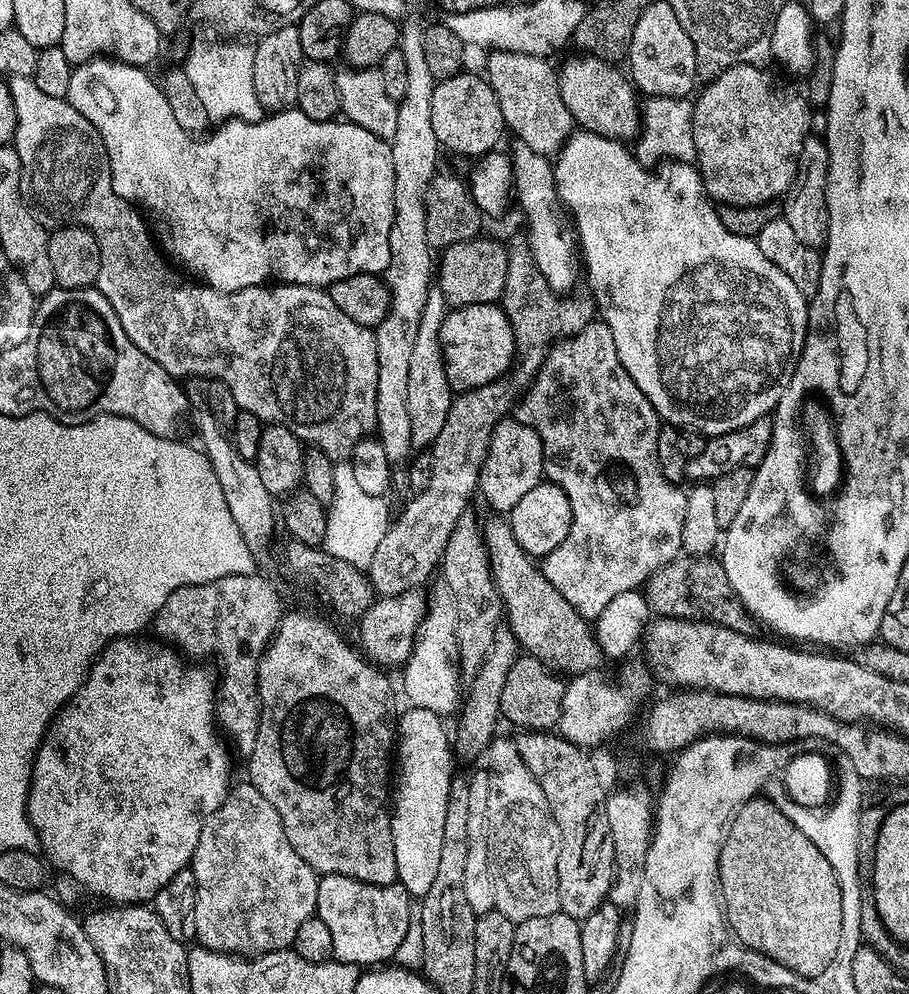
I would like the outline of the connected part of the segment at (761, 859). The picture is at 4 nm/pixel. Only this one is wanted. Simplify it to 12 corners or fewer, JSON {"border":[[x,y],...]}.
{"border":[[755,796],[724,836],[724,916],[799,976],[835,962],[842,890]]}

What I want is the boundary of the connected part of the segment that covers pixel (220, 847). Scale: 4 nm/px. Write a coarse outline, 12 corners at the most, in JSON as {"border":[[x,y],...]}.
{"border":[[237,783],[198,834],[199,947],[291,949],[320,881]]}

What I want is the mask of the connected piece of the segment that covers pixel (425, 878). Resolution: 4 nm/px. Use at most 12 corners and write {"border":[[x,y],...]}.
{"border":[[434,710],[398,716],[396,879],[434,883],[454,744]]}

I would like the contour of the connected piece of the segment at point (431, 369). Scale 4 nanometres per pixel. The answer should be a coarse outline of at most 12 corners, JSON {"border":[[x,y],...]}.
{"border":[[429,291],[410,358],[412,447],[442,434],[454,393],[442,322],[450,305]]}

